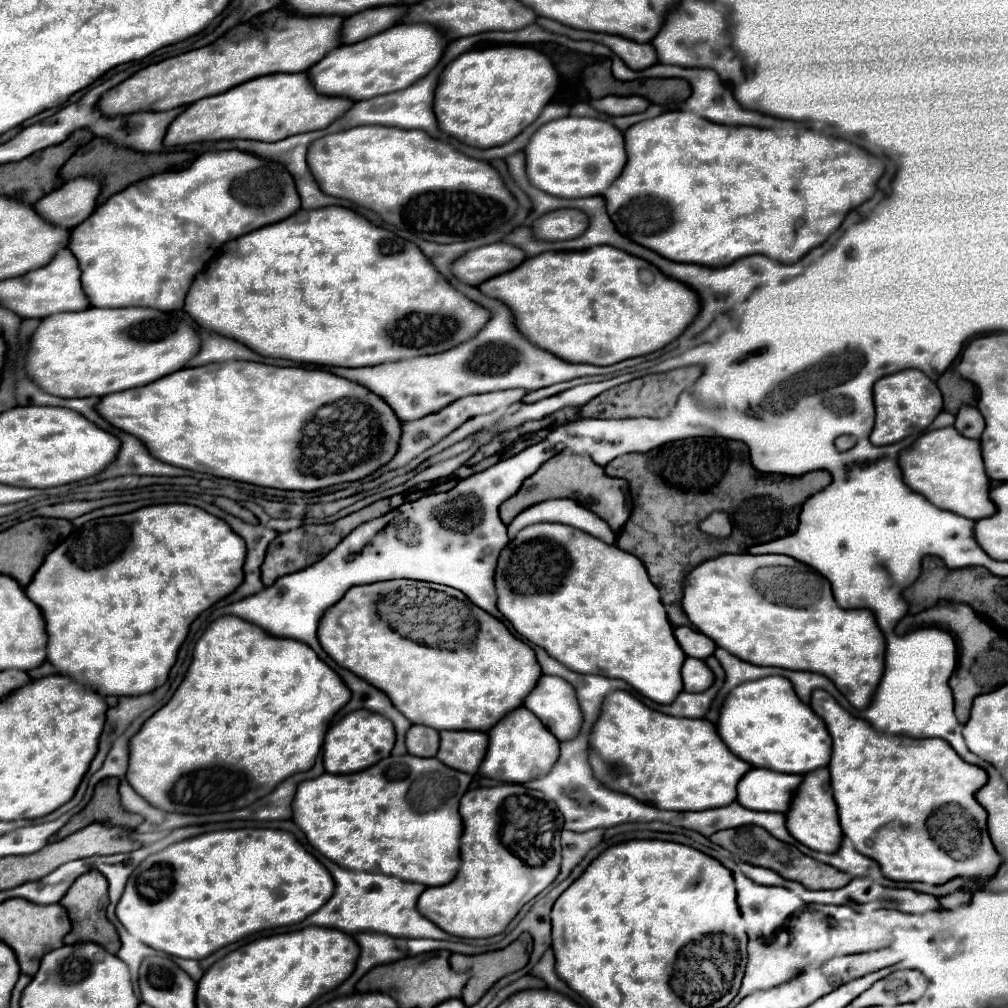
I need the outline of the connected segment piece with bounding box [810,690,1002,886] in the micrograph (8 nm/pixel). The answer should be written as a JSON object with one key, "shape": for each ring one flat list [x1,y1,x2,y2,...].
{"shape":[[814,690,810,708,822,716,834,740,828,768,842,832,858,852,880,864,886,878,938,886,960,876,984,882,998,872,1002,858,990,846,986,832,972,858,954,860,934,846,926,828,928,816,946,804,980,806,974,796,988,782,988,774,980,766,964,762,950,744,938,738,914,740,880,734,870,722,846,712,826,690]]}

